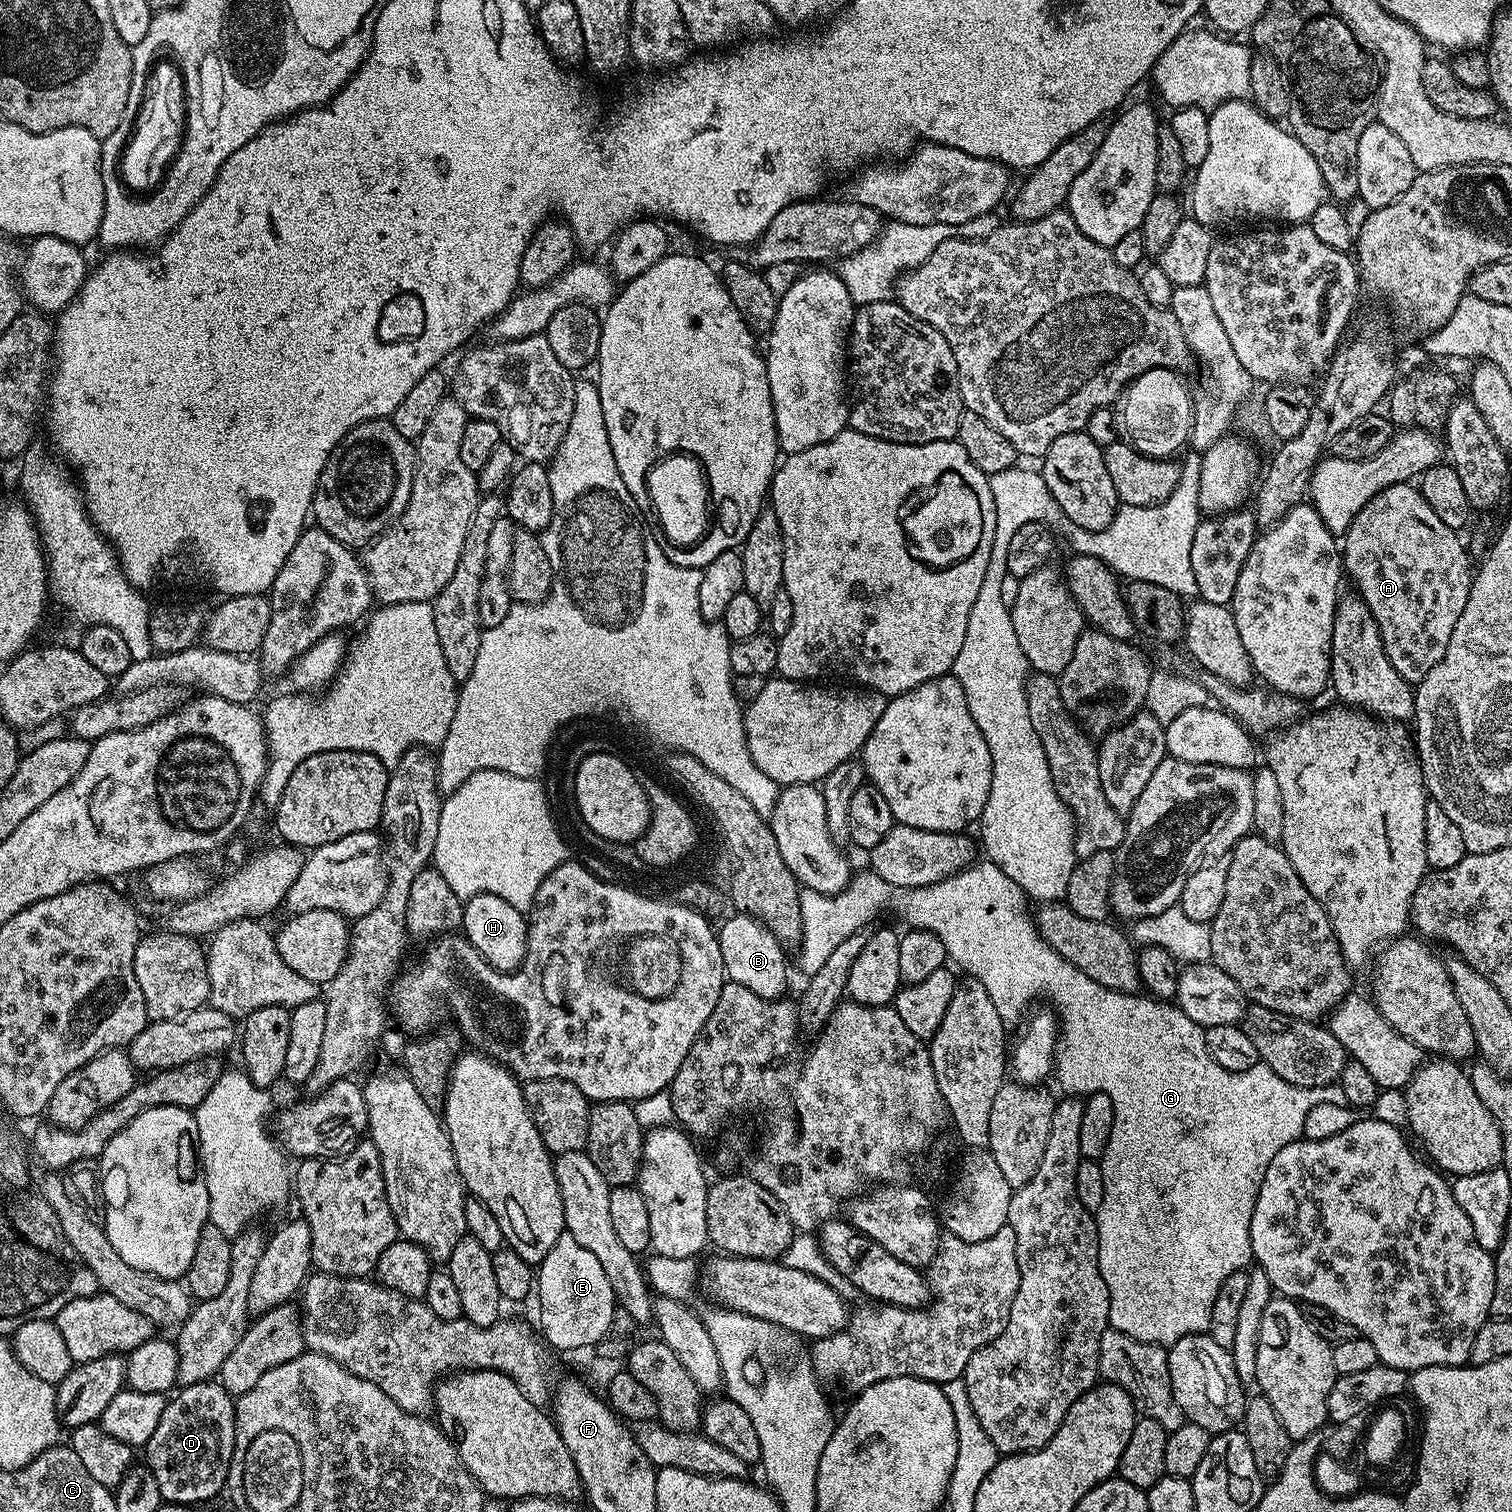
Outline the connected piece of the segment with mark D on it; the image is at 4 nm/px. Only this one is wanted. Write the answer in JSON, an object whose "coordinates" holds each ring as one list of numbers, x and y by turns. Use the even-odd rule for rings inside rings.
{"coordinates":[[218,1382,186,1384,168,1400,166,1410,162,1410,158,1427,154,1434,150,1434,150,1442,142,1449,142,1460,148,1465,150,1474,154,1474,154,1482,158,1482,161,1501,195,1506,204,1504,207,1500,214,1499,219,1492,221,1495,225,1491,235,1445,236,1400,232,1395]]}

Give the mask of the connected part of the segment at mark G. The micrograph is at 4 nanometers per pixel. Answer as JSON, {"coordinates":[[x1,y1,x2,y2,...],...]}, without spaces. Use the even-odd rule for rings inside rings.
{"coordinates":[[865,870,865,872,857,871,848,881,847,888,837,896,818,894,814,890,801,887,798,947,800,947,800,968,804,974,817,972,826,963,828,955,845,938,850,938,850,934,867,929,869,927,867,924,886,908,892,908,893,914,904,923,904,926,930,930,930,934,938,934,938,938,942,938,942,946,946,946,949,961,964,976,972,976,978,982,982,982,982,986,986,986,986,994,990,994,990,1002,994,1002,994,1010,998,1010,1005,1025,1012,1026,1016,1023,1019,1025,1025,1015,1024,1007,1031,1000,1038,999,1039,996,1045,996,1053,1004,1051,1007,1058,1017,1054,1080,1057,1080,1067,1091,1065,1093,1070,1096,1089,1096,1096,1092,1104,1092,1114,1107,1114,1124,1111,1126,1110,1139,1098,1162,1102,1170,1103,1182,1106,1185,1106,1194,1102,1198,1102,1206,1098,1206,1098,1210,1094,1214,1098,1234,1098,1266,1102,1270,1102,1278,1106,1278,1106,1290,1110,1294,1108,1323,1130,1338,1141,1340,1147,1344,1165,1346,1178,1342,1178,1338,1207,1333,1210,1326,1210,1310,1214,1310,1214,1298,1218,1298,1218,1286,1222,1286,1222,1282,1226,1282,1226,1278,1230,1278,1230,1274,1245,1271,1253,1263,1252,1247,1250,1246,1250,1218,1254,1214,1254,1202,1261,1192,1262,1179,1265,1177,1267,1167,1270,1166,1270,1158,1274,1158,1274,1154,1278,1154,1278,1150,1282,1150,1282,1146,1299,1140,1305,1135,1304,1123,1307,1122,1308,1115,1319,1104,1333,1104,1336,1108,1344,1108,1347,1105,1346,1095,1340,1087,1336,1084,1327,1084,1325,1088,1299,1088,1278,1078,1278,1074,1274,1074,1274,1070,1270,1070,1270,1066,1266,1066,1262,1062,1250,1066,1250,1070,1226,1070,1224,1066,1219,1066,1218,1062,1214,1061,1213,1056,1209,1054,1204,1029,1193,1020,1186,1020,1184,1012,1177,1005,1149,998,1144,994,1117,992,1099,985,1093,978,1084,974,1078,966,1064,960,1043,939,1036,944,1036,940,1032,940,1032,936,1024,936,1024,940,1028,940,1028,944,1024,944,1024,952,1008,952,1008,956,976,956,976,952,980,952,980,948,976,948,976,944,972,944,972,940,992,940,992,936,968,936,968,916,960,916,960,880,954,880,951,877,930,886,893,888,891,884,878,878,876,872]]}

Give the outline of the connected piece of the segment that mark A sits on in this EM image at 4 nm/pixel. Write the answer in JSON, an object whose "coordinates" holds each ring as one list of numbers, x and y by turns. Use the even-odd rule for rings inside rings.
{"coordinates":[[1411,483,1395,484,1374,494,1374,498,1370,498,1370,502,1366,502,1366,506,1362,506,1360,513,1342,536,1343,571,1347,575,1348,572,1352,575,1352,580,1356,583,1355,591,1366,602,1366,606,1370,606,1370,614,1374,618,1374,622,1378,622,1382,646,1386,650,1394,670,1398,670,1398,674,1402,674,1402,678,1406,678,1409,682,1418,682,1422,678,1426,678,1426,674,1430,674,1430,670,1434,670,1434,666,1438,666,1438,662,1442,662,1442,654,1446,654,1446,646,1450,646,1450,634,1454,634,1454,625,1457,624,1458,618,1462,618,1462,610,1466,610,1466,598,1470,594,1474,568,1473,565,1468,565,1468,552,1464,549,1463,542,1456,536,1459,536,1457,529,1446,526,1446,522,1441,522,1438,514,1434,514,1434,510,1430,510,1426,498,1422,498,1419,487,1413,486]]}

